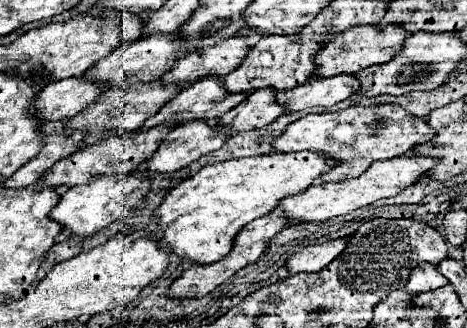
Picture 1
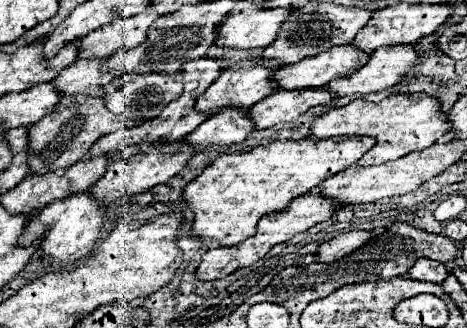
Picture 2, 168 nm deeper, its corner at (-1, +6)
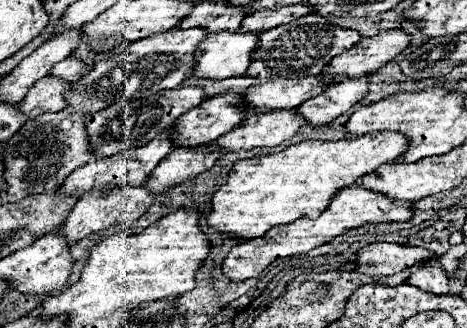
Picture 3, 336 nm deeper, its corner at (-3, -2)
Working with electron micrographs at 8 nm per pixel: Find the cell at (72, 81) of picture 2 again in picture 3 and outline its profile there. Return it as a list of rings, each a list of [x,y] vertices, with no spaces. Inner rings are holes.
[[[40,78],[24,96],[22,102],[18,102],[20,112],[24,112],[28,118],[36,118],[38,114],[46,112],[60,112],[66,102],[62,98],[62,92],[70,88],[70,84],[54,78]]]

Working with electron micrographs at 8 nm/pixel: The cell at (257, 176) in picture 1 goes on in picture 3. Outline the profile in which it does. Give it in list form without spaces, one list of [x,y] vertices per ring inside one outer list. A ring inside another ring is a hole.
[[[370,132],[336,142],[304,140],[276,154],[238,160],[228,174],[228,182],[212,198],[212,214],[208,224],[220,232],[240,238],[264,236],[270,228],[290,224],[302,216],[318,218],[330,204],[332,196],[358,182],[374,168],[394,162],[408,150],[408,136],[400,132]]]

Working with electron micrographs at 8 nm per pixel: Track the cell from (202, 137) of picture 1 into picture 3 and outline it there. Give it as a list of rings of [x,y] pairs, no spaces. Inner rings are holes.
[[[138,186],[138,188],[116,188],[116,190],[104,192],[104,194],[100,194],[100,192],[88,192],[86,196],[78,198],[78,202],[70,210],[66,222],[58,228],[58,232],[66,238],[68,244],[80,242],[88,234],[106,230],[106,228],[110,228],[114,224],[120,224],[120,222],[132,224],[132,222],[136,222],[148,210],[148,206],[152,204],[152,200],[154,200],[154,194],[146,192],[144,186]]]

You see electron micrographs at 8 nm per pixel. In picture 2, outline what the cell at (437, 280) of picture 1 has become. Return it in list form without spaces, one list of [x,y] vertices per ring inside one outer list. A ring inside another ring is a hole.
[[[416,260],[416,264],[410,268],[408,276],[412,280],[422,280],[422,282],[444,282],[448,278],[448,270],[442,262],[436,262],[436,260]]]

